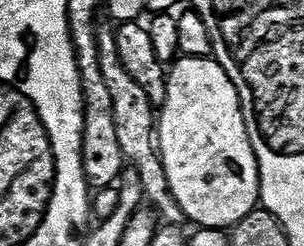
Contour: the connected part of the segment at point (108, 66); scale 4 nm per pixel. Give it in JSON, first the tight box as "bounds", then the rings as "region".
{"bounds":[96,16,187,226],"region":[[[100,16],[96,23],[98,29],[98,51],[99,60],[101,61],[101,71],[104,74],[105,85],[109,88],[109,93],[113,99],[114,120],[117,126],[117,141],[121,144],[121,151],[124,160],[135,167],[139,177],[141,187],[152,204],[149,204],[158,217],[158,220],[164,226],[184,226],[187,218],[184,211],[177,205],[173,197],[172,190],[169,189],[168,178],[165,177],[163,160],[158,155],[155,144],[155,128],[157,117],[155,108],[149,101],[145,89],[129,73],[125,72],[125,67],[121,65],[120,53],[117,48],[118,24],[110,16]]]}

